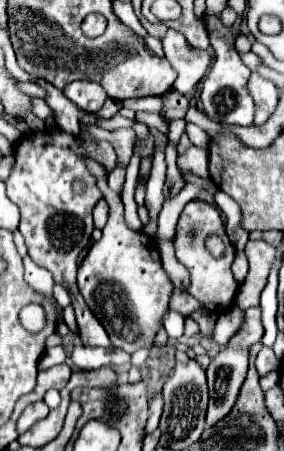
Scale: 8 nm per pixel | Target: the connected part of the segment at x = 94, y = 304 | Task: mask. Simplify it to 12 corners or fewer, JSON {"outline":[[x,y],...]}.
{"outline":[[87,160],[110,217],[78,289],[114,347],[154,345],[172,283],[158,243],[124,221]]}

